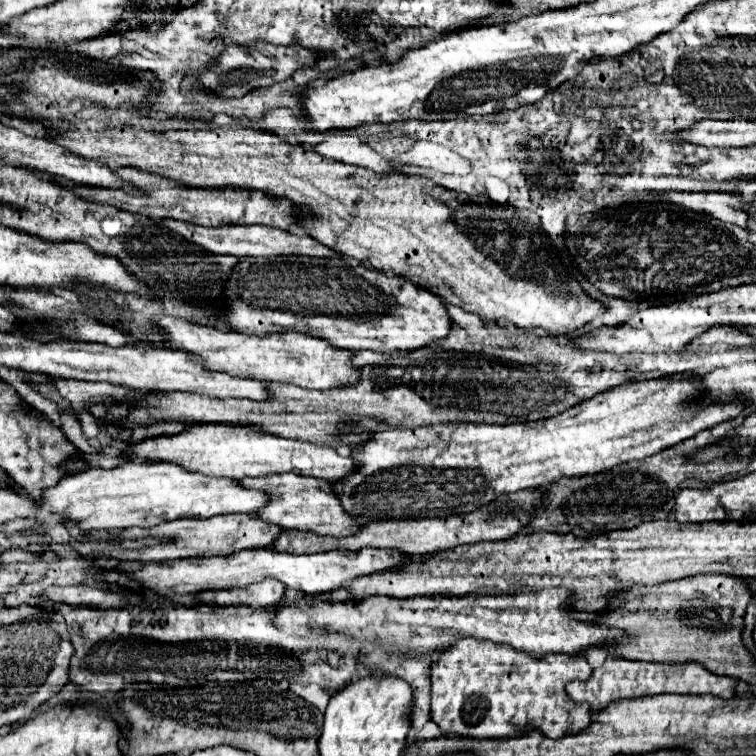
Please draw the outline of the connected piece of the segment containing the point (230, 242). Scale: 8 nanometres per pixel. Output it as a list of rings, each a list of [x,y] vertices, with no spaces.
[[[159,220],[159,224],[175,234],[181,234],[183,238],[187,238],[189,242],[201,246],[203,250],[211,252],[211,254],[229,254],[229,256],[237,256],[237,258],[245,258],[245,256],[263,256],[265,258],[274,258],[277,256],[317,256],[317,258],[331,258],[337,256],[337,252],[329,250],[327,246],[323,246],[321,242],[317,242],[315,238],[311,238],[305,232],[287,232],[287,230],[275,230],[273,226],[235,226],[235,224],[223,224],[217,228],[205,228],[205,226],[197,226],[197,224],[189,224],[189,222],[181,222],[181,220]]]

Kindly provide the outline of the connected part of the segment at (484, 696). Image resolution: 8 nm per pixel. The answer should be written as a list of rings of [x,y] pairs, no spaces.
[[[458,640],[431,664],[431,720],[439,724],[443,734],[459,734],[459,738],[473,740],[509,740],[531,730],[539,730],[553,740],[573,736],[591,724],[591,710],[571,702],[565,686],[573,680],[587,680],[591,672],[593,668],[583,656],[547,654],[547,658],[531,658],[513,646],[499,646],[491,640]]]

